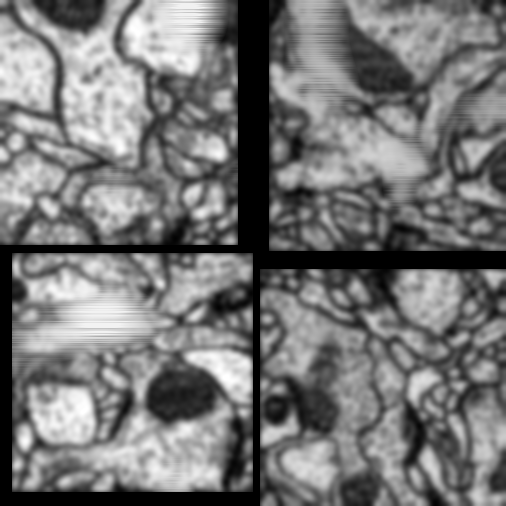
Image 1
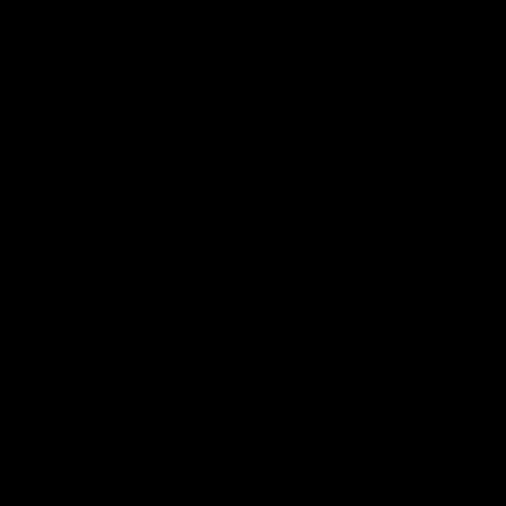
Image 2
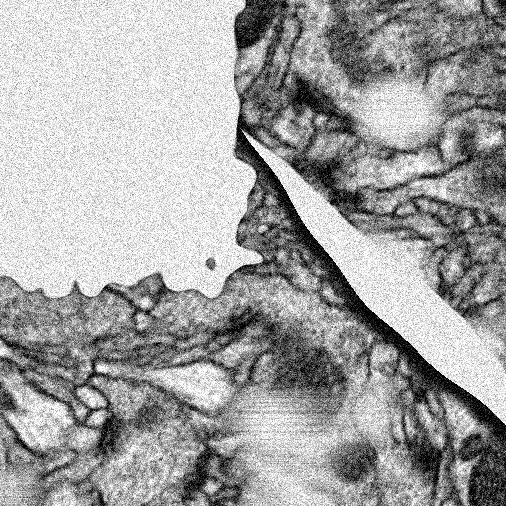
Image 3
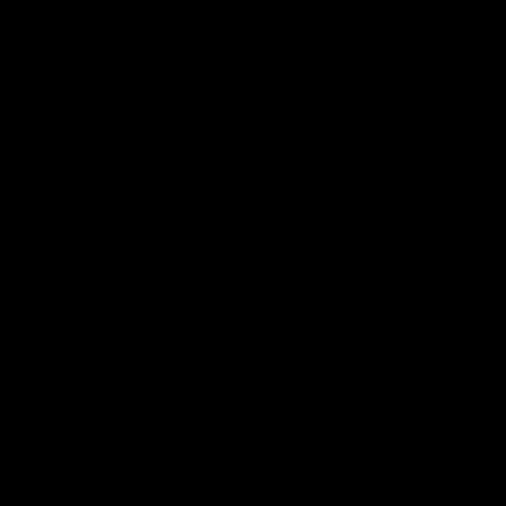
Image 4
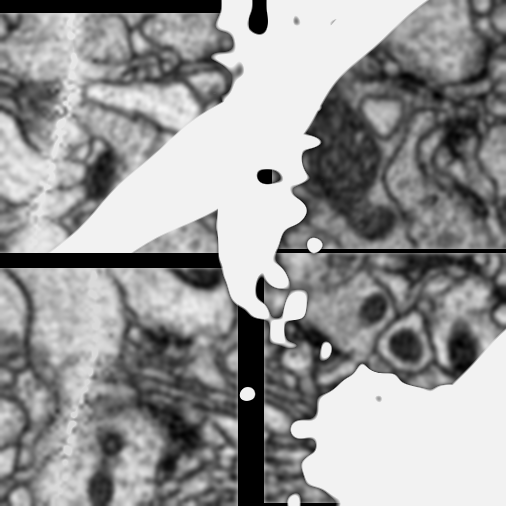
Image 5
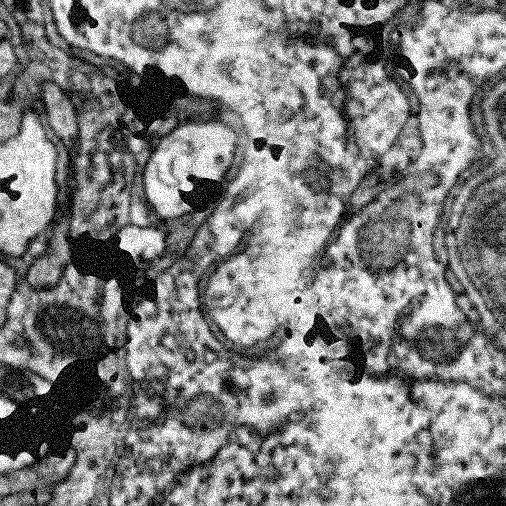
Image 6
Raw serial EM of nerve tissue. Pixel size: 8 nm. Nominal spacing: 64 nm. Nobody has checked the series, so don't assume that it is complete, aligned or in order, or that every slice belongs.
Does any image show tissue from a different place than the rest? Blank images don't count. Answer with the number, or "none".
6

